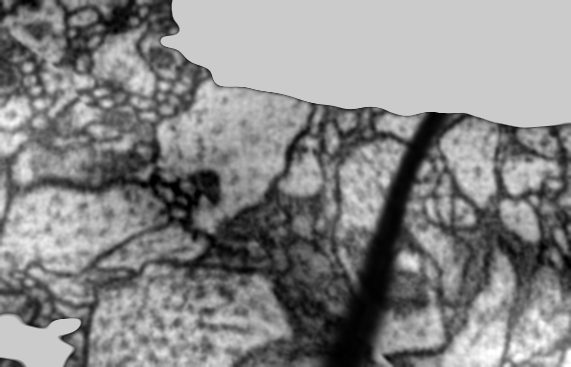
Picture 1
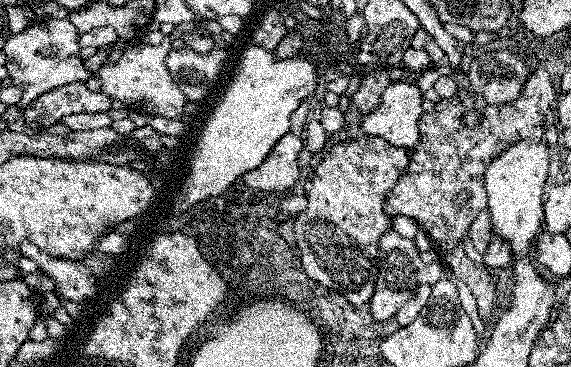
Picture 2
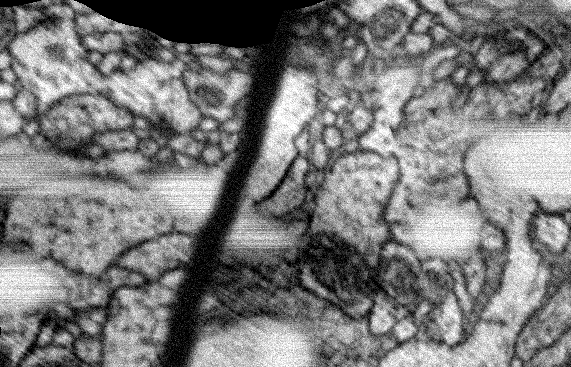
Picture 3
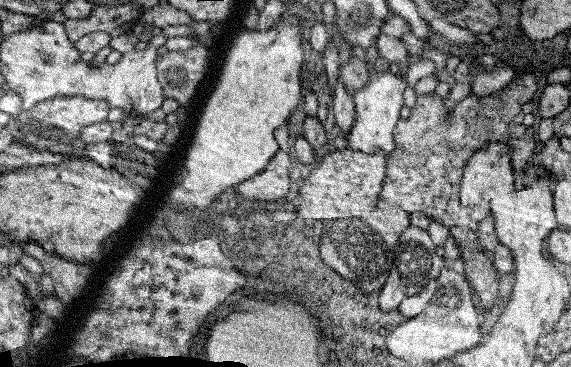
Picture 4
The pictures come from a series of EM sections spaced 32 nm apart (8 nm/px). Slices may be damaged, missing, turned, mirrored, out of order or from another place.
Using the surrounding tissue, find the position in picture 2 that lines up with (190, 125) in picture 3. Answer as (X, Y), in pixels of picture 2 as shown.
(173, 107)

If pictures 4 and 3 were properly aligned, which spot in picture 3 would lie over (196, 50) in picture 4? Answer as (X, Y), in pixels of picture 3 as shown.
(233, 72)

